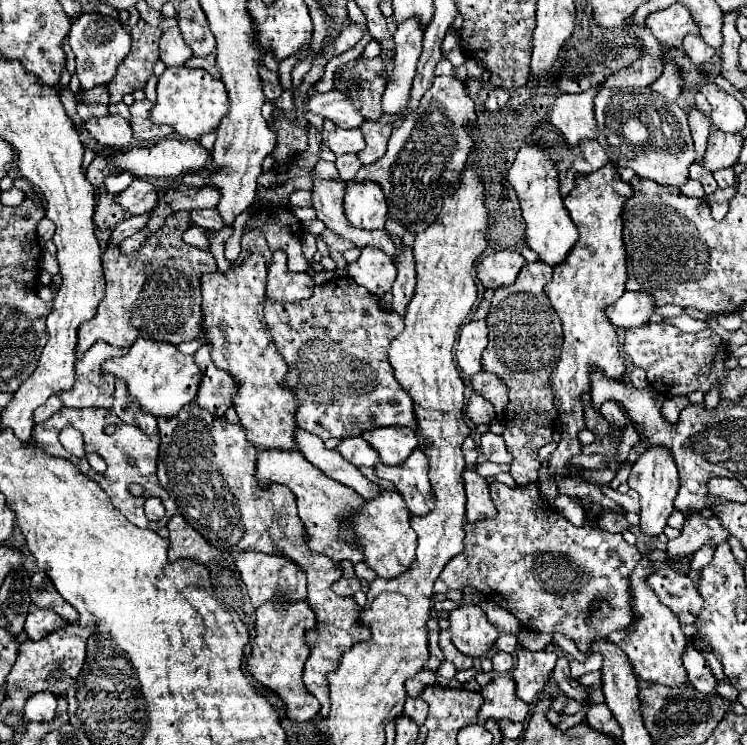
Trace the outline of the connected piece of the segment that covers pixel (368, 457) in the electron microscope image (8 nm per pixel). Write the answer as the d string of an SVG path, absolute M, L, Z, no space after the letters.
M352 437L352 439L340 441L336 451L340 451L342 457L356 467L362 467L362 465L374 467L380 463L376 449L372 449L372 445L368 445L368 441L364 441L362 437Z

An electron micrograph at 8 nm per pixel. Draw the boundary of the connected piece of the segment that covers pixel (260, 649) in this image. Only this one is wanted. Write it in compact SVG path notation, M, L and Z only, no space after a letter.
M276 591L272 601L266 601L256 609L256 639L252 643L252 655L248 657L248 671L264 687L282 697L286 713L294 721L308 721L320 711L318 699L302 681L304 661L310 653L310 647L306 645L306 633L310 629L316 629L316 613L312 607L306 601L290 601L282 591Z

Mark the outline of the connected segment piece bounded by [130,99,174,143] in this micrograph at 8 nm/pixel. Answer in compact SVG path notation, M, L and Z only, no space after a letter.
M148 99L134 101L130 105L130 113L132 113L130 127L134 131L134 139L150 143L150 141L160 141L164 137L172 137L174 131L168 125L158 125L148 117L150 109L152 109L152 101L148 101Z

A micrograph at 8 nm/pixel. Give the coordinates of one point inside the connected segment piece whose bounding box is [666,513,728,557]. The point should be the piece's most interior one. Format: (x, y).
(696, 531)

